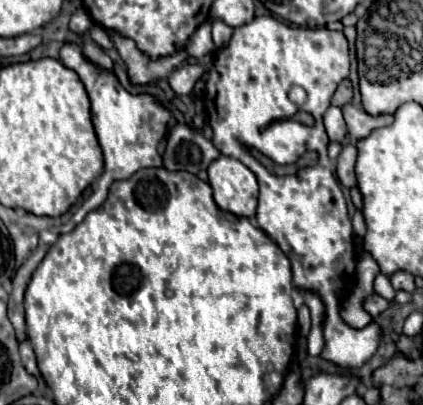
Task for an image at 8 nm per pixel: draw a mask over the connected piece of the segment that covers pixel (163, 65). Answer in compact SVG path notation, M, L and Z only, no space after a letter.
M103 27L103 31L109 35L109 39L113 41L115 49L117 49L117 53L125 61L127 71L129 71L129 77L131 77L133 83L145 85L145 83L155 81L159 77L167 77L177 65L181 65L188 58L187 52L182 49L170 57L151 59L149 55L145 55L143 51L137 49L137 45L135 45L133 39L127 39L127 37L119 35L113 29L105 29Z

